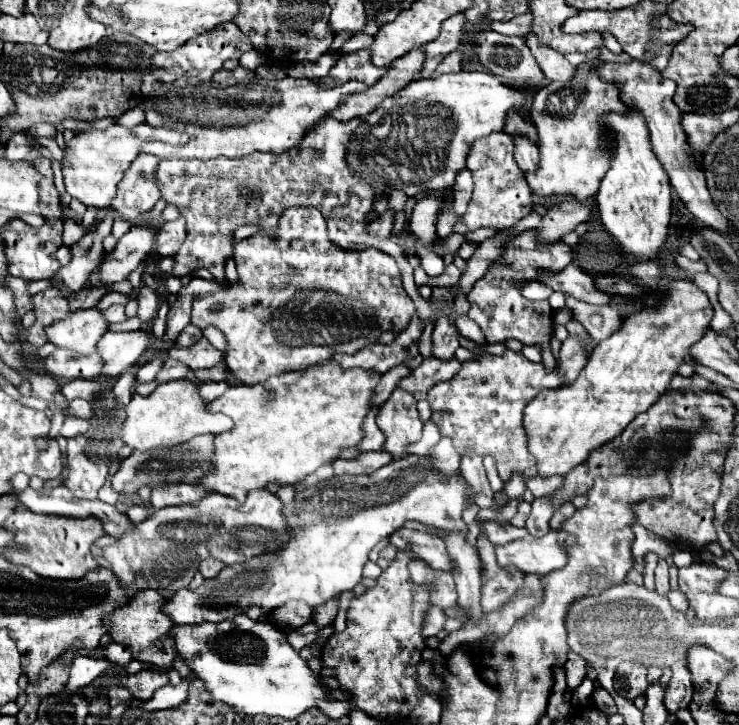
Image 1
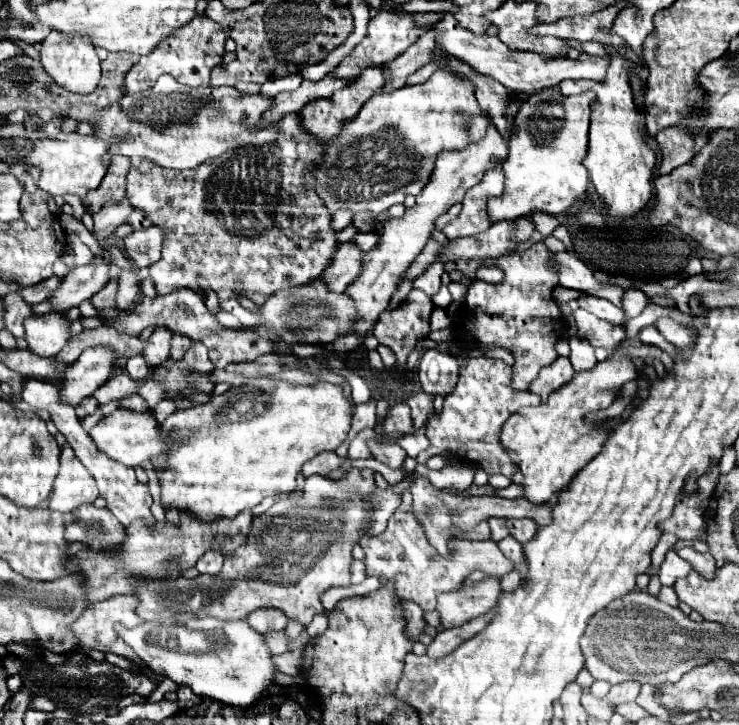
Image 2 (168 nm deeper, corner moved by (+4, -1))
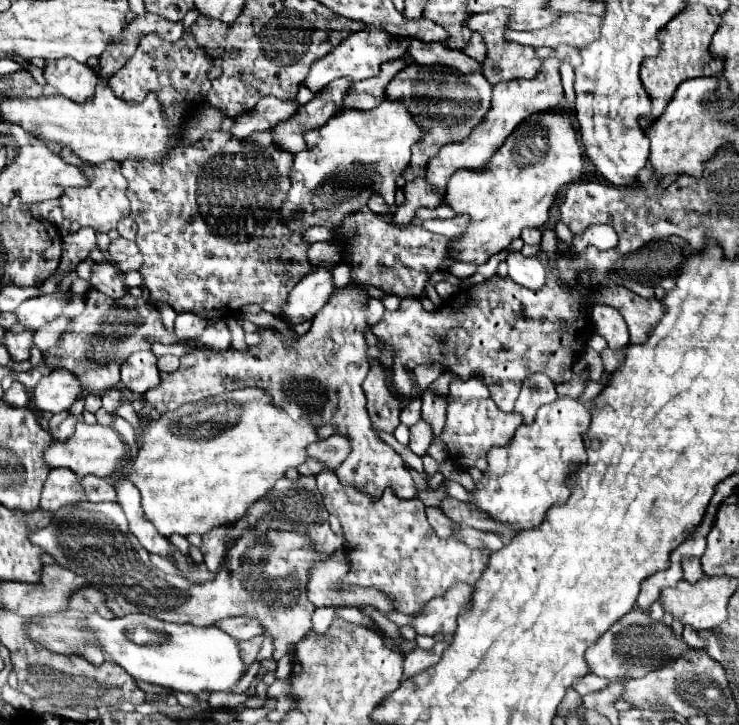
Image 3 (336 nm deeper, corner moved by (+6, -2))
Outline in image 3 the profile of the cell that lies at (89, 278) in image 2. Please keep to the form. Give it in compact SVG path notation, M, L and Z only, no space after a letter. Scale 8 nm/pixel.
M61 291L51 293L51 295L33 297L15 309L17 323L21 323L21 327L25 329L37 331L39 327L59 317L59 307L65 303L69 303L69 293L61 293Z

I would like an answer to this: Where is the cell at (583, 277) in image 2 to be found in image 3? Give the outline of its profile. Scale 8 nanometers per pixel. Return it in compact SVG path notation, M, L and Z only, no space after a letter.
M507 249L505 263L509 267L509 277L517 281L519 285L525 285L529 289L537 287L541 289L545 283L545 267L537 261L537 257L523 257L519 251Z

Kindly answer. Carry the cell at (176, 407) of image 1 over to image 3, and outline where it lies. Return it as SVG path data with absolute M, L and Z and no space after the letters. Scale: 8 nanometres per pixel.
M85 421L77 423L75 433L69 439L65 439L65 441L53 439L53 443L45 449L45 463L51 469L53 467L67 467L77 477L85 477L85 475L111 477L113 469L117 469L125 457L127 457L127 445L121 441L119 433L113 427L87 425Z

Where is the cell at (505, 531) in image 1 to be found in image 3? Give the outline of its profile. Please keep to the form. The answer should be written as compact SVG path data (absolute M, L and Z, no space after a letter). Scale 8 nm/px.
M427 507L427 519L439 537L451 537L453 521L449 517L445 517L437 507Z

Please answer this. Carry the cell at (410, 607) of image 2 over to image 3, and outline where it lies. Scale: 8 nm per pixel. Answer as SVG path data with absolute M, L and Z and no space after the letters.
M335 557L315 559L309 571L307 599L315 607L345 607L345 605L357 607L367 603L367 605L375 605L383 615L393 609L391 601L375 589L351 587L341 591L339 581L345 573L347 573L347 567L343 559L335 559Z

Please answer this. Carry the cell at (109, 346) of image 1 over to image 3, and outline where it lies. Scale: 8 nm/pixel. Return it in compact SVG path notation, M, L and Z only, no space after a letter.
M57 369L37 383L37 389L33 389L31 395L31 407L37 411L61 413L77 401L81 391L79 379L73 373Z

